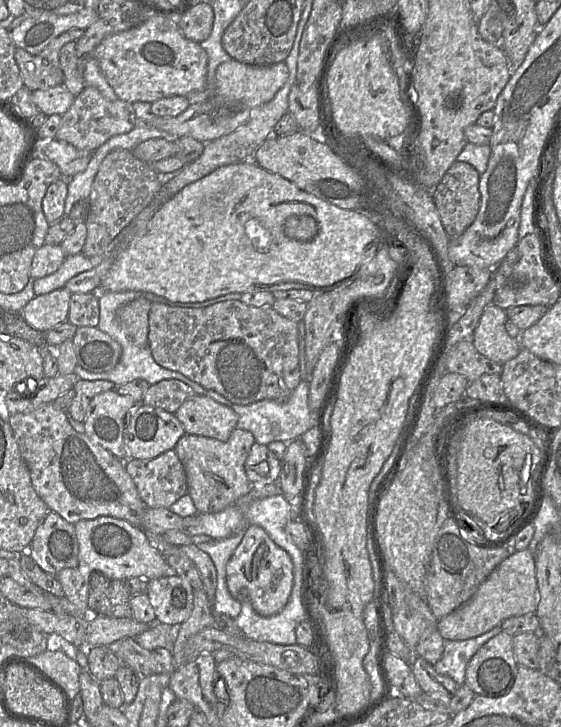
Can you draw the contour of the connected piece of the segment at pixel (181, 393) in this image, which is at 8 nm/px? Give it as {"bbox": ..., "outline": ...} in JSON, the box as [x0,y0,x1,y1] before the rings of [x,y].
{"bbox":[141,380,196,414],"outline":[[[162,380],[150,385],[141,404],[174,414],[186,399],[194,395],[196,395],[195,391],[180,380]]]}

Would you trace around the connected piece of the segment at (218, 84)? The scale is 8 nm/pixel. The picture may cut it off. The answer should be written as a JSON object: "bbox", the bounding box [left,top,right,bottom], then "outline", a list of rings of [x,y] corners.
{"bbox":[139,59,289,142],"outline":[[[235,59],[220,64],[216,70],[215,90],[200,103],[190,104],[180,115],[159,117],[153,114],[139,121],[173,136],[190,136],[201,142],[210,142],[224,135],[233,133],[245,124],[251,111],[269,101],[284,86],[289,77],[285,62],[273,65],[250,65]]]}

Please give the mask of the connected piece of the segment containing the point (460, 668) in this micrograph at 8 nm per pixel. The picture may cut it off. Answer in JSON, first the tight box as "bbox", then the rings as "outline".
{"bbox":[434,626,502,686],"outline":[[[496,626],[467,640],[445,640],[443,655],[434,665],[436,672],[450,677],[458,686],[465,684],[466,668],[471,658],[488,640],[502,631],[500,626]]]}

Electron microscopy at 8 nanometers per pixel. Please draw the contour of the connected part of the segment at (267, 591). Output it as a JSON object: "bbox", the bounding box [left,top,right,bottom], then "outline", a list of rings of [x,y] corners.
{"bbox":[226,525,294,617],"outline":[[[258,525],[246,528],[226,566],[226,584],[233,598],[248,598],[263,617],[279,613],[288,603],[294,583],[294,566],[288,552],[276,545]]]}

